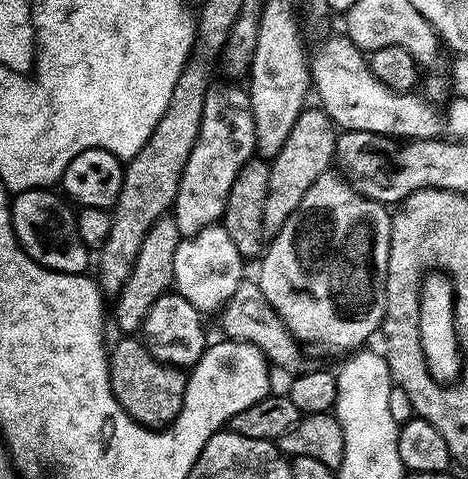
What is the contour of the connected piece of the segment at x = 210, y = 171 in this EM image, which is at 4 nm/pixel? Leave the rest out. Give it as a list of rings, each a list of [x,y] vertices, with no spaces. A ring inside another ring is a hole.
[[[212,83],[205,94],[205,110],[201,114],[201,130],[197,134],[197,142],[189,154],[189,162],[185,162],[185,170],[181,174],[181,186],[177,190],[173,219],[180,237],[195,236],[201,230],[216,227],[223,219],[225,202],[229,198],[229,189],[233,186],[233,178],[237,178],[237,170],[252,159],[255,152],[255,123],[251,109],[251,97],[246,91],[234,88],[231,84]]]

